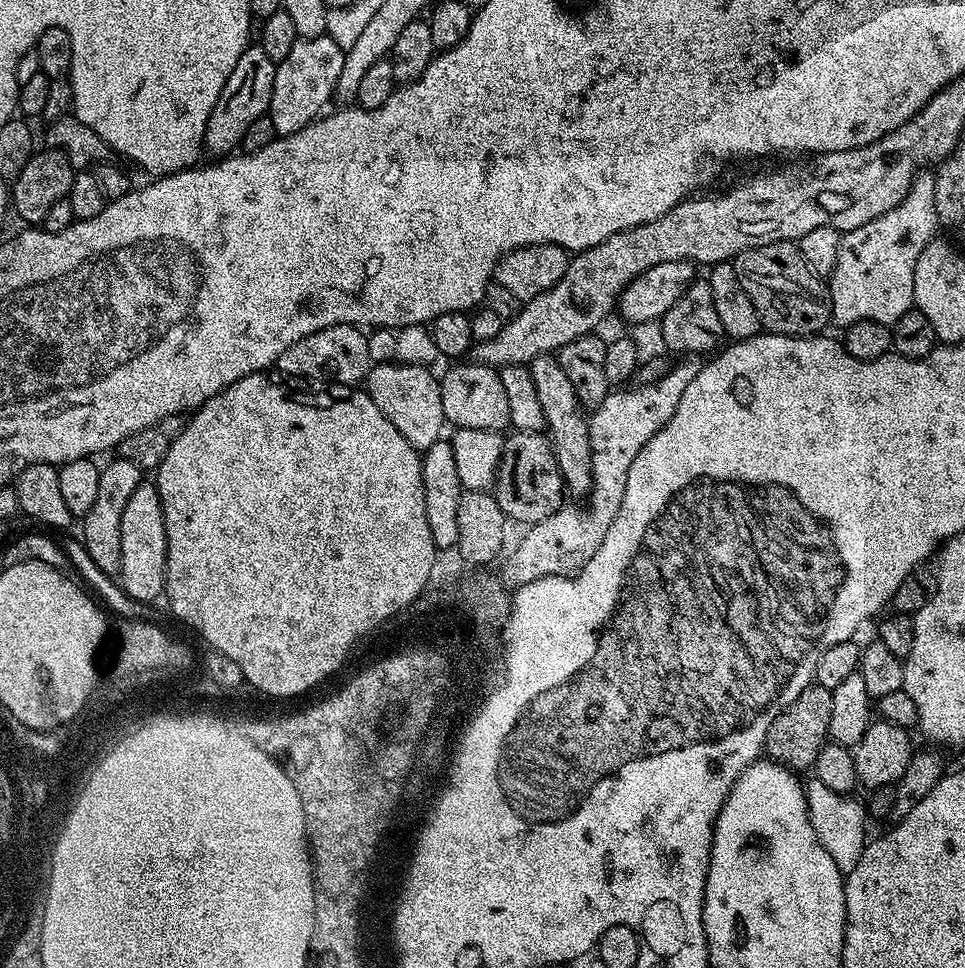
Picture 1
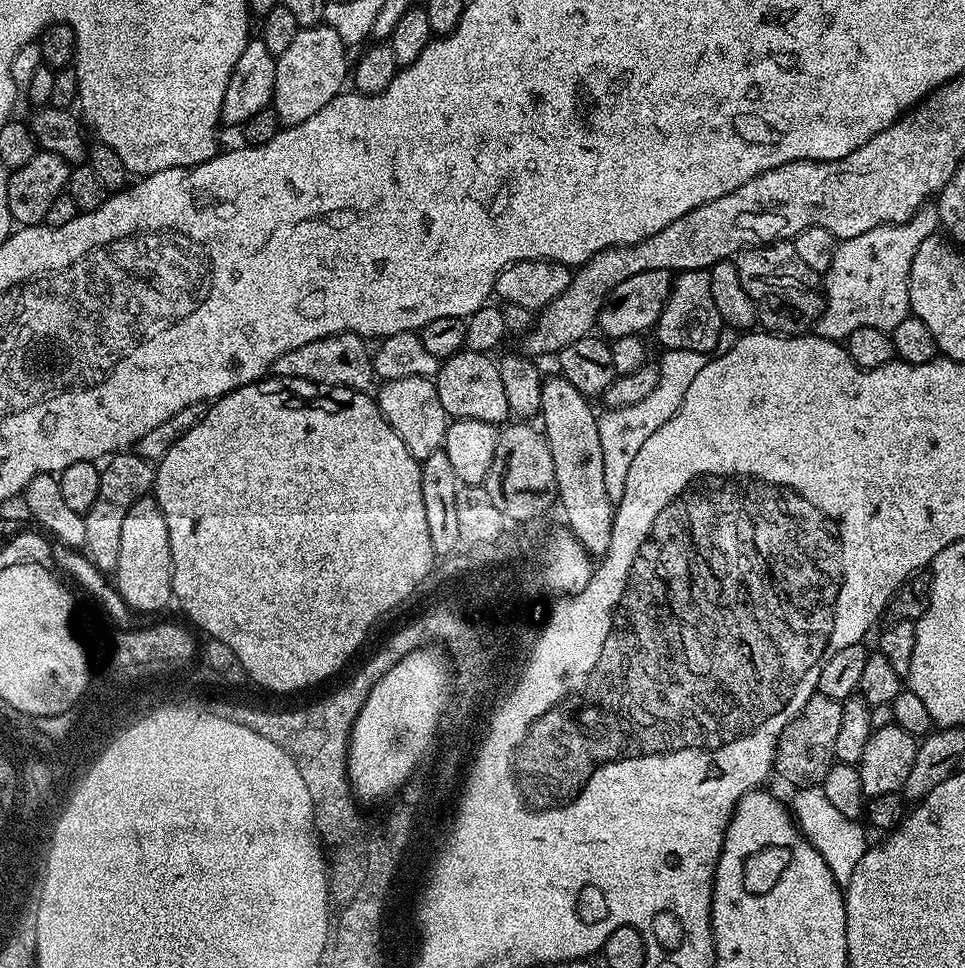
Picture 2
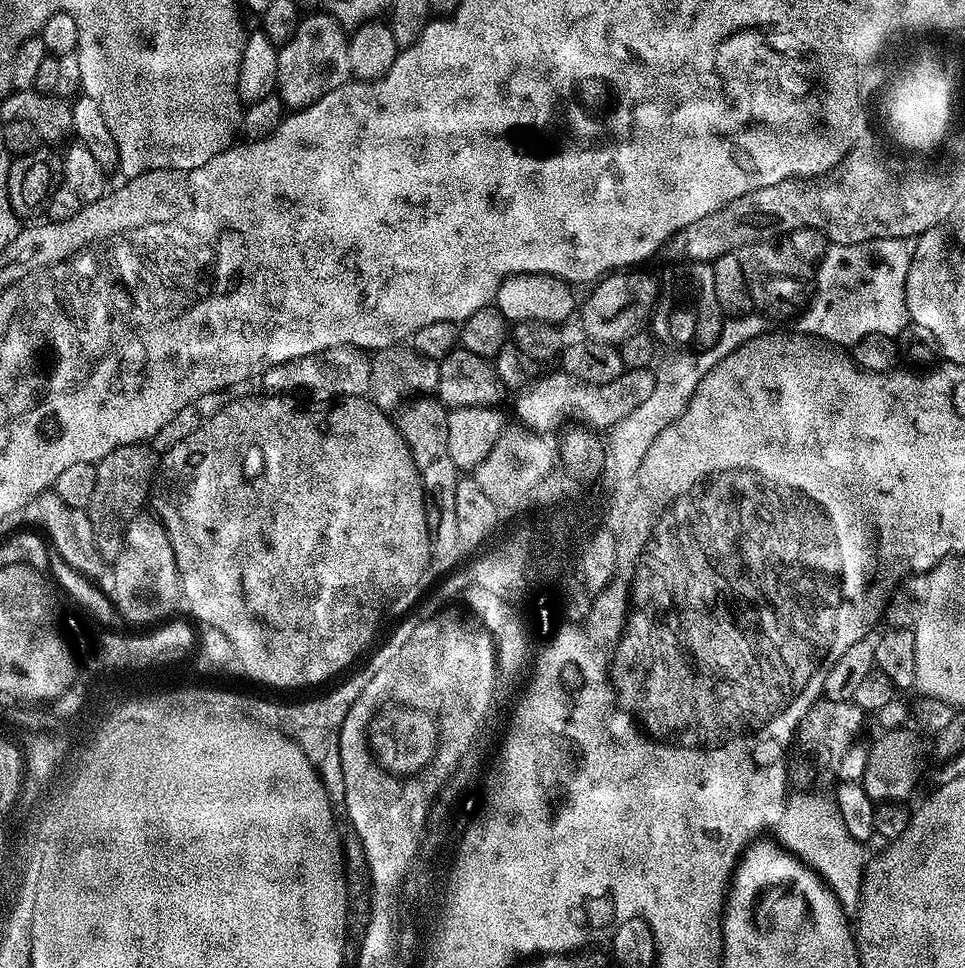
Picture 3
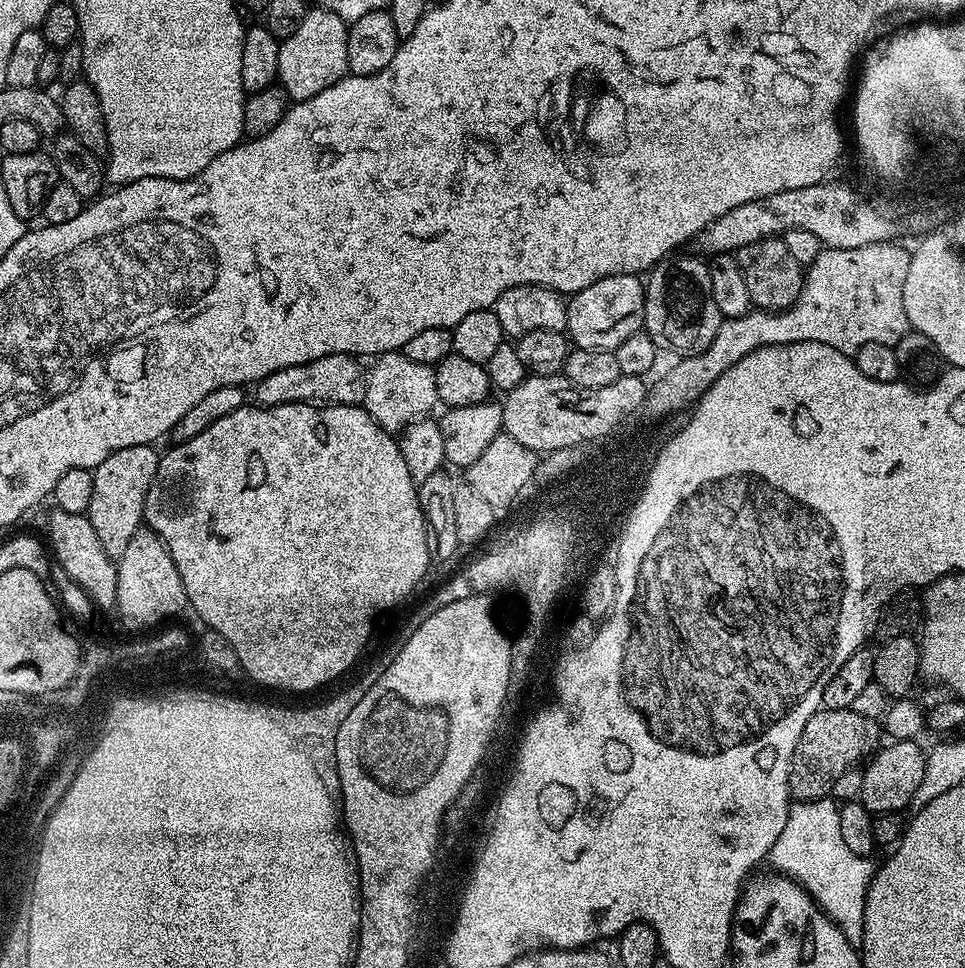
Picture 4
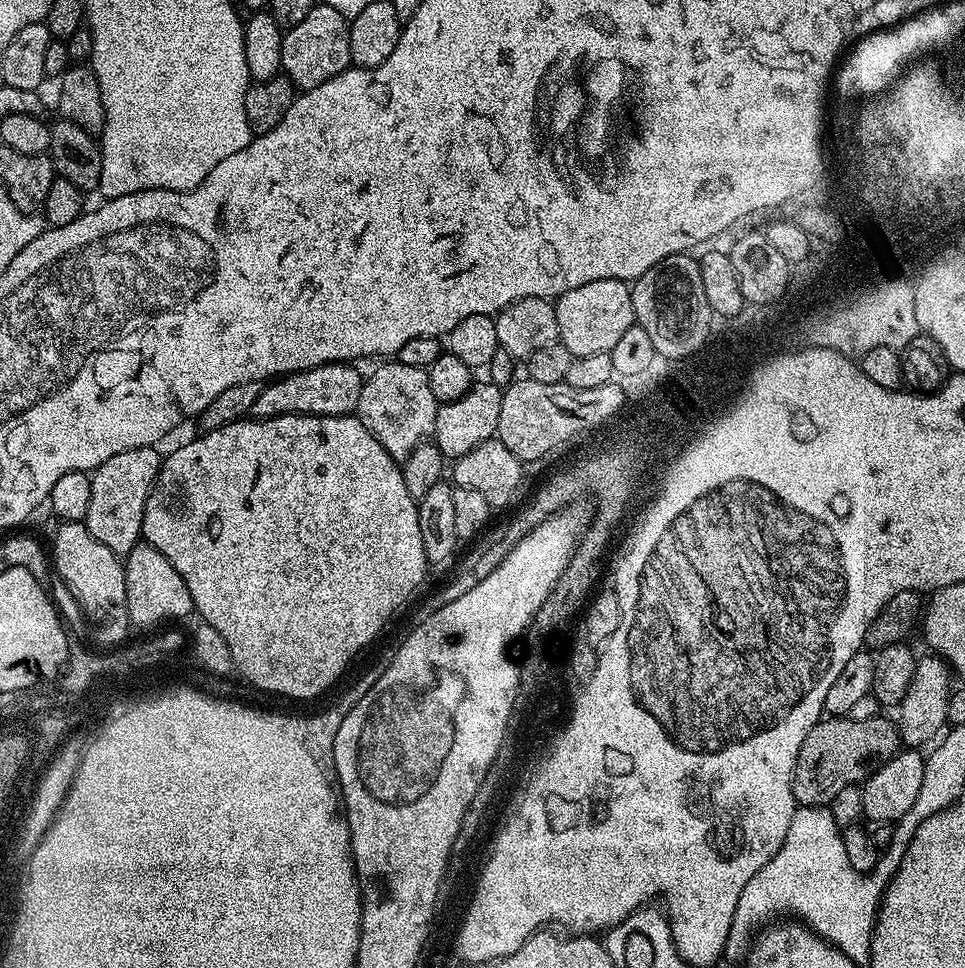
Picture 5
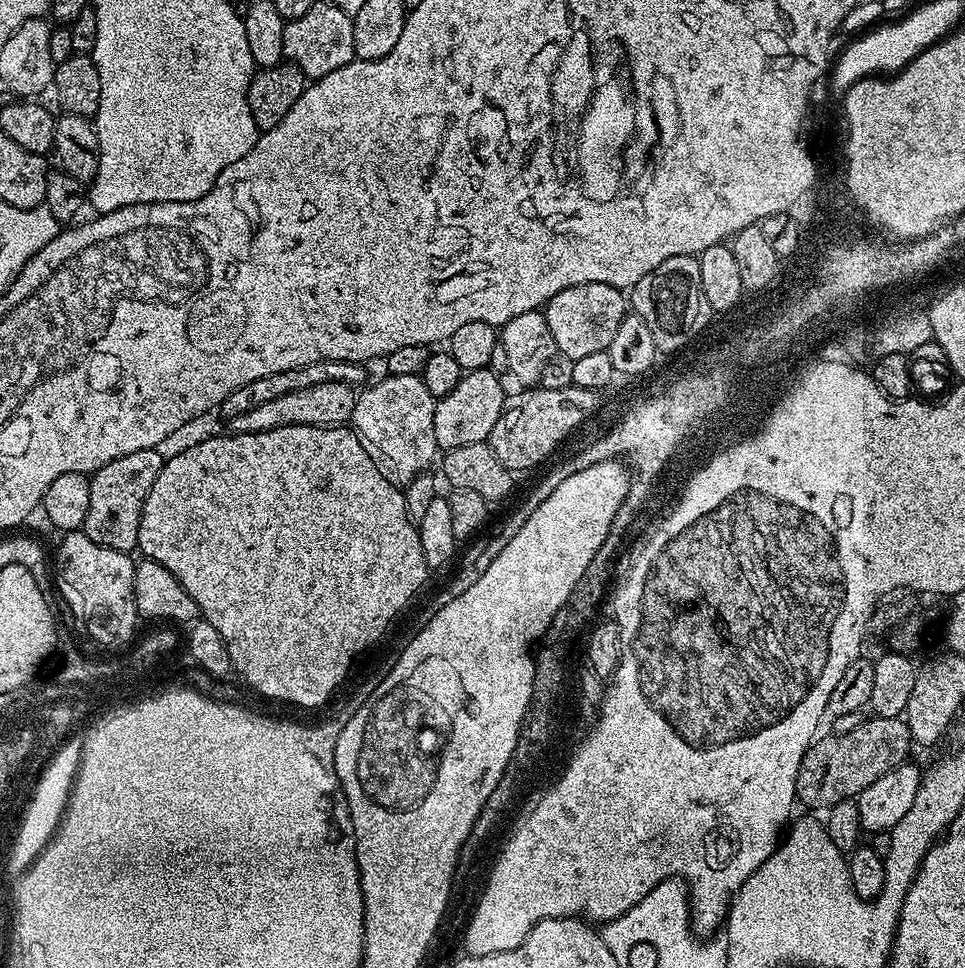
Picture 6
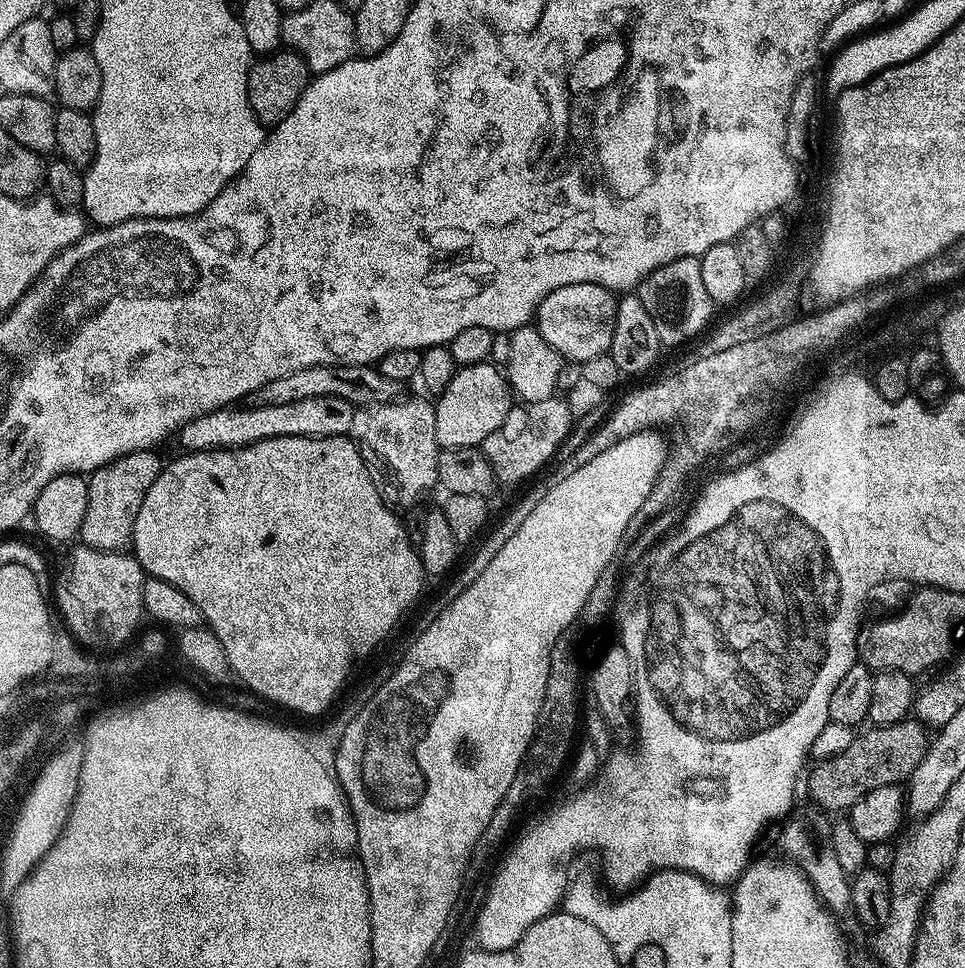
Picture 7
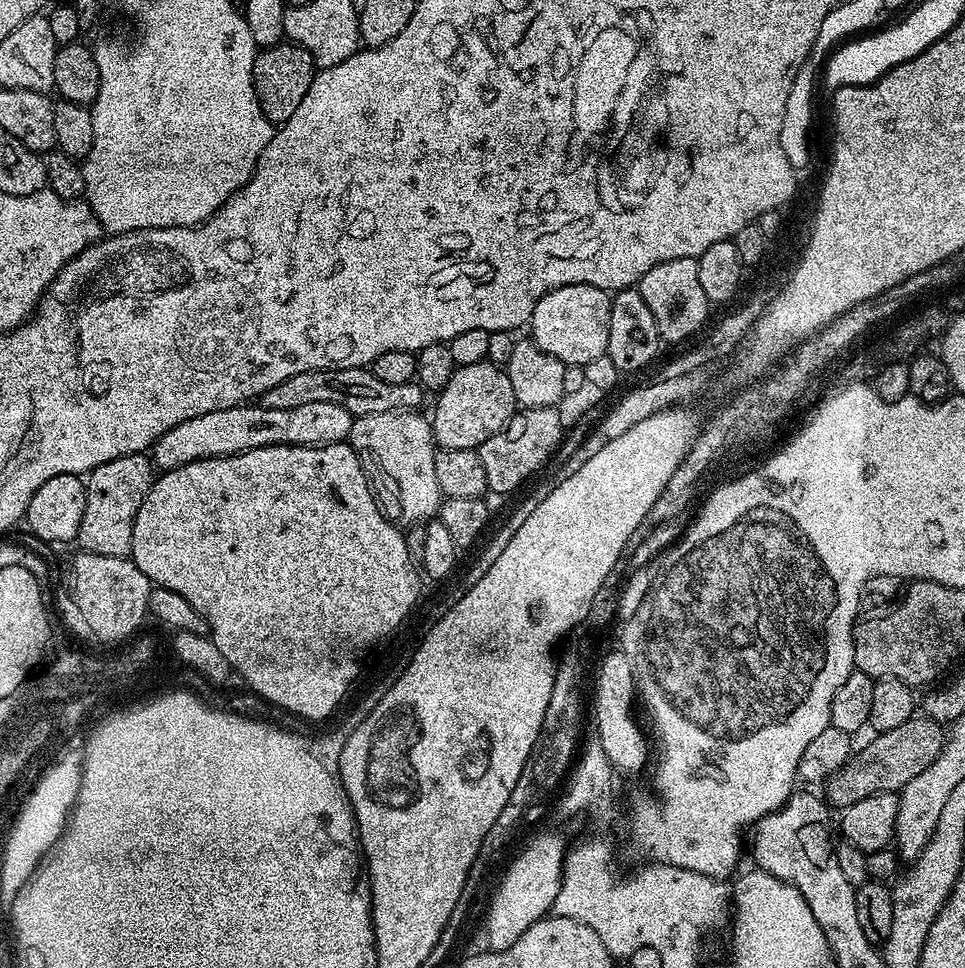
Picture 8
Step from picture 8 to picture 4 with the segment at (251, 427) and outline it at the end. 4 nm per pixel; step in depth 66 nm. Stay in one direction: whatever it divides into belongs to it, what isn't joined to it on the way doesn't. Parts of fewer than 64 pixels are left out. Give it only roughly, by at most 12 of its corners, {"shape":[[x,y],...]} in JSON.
{"shape":[[330,354],[255,381],[255,403],[360,404],[365,369]]}

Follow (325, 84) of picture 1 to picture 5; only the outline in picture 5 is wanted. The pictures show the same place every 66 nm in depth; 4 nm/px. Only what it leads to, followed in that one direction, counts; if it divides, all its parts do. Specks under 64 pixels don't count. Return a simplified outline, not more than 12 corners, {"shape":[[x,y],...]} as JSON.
{"shape":[[322,2],[284,32],[283,75],[322,86],[352,64],[349,21]]}

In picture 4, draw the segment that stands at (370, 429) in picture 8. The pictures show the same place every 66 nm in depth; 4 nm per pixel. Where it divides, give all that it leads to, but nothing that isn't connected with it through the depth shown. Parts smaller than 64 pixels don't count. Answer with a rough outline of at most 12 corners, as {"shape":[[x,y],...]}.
{"shape":[[381,353],[362,406],[388,432],[437,407],[433,365]]}

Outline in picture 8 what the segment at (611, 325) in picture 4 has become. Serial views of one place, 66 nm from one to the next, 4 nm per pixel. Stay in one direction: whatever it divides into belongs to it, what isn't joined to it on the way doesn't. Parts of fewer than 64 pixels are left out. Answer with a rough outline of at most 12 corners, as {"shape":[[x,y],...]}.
{"shape":[[556,288],[534,306],[531,339],[565,366],[605,355],[612,296]]}

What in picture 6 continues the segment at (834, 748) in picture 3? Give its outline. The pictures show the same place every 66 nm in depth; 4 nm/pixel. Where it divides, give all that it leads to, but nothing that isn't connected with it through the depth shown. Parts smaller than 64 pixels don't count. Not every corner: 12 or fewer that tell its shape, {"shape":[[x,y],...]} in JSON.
{"shape":[[873,715],[804,751],[796,799],[829,810],[905,763],[904,718]]}

